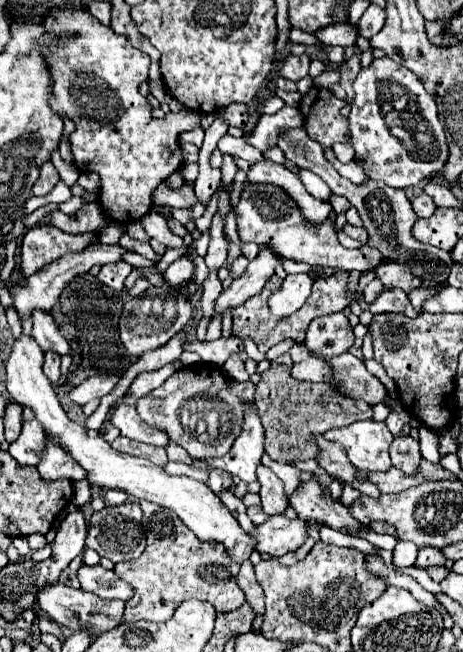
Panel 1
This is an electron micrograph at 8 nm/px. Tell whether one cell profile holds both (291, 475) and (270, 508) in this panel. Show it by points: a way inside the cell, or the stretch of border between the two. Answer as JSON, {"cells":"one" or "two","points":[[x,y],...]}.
{"cells":"two","points":[[260,463],[263,463],[265,466],[268,466],[283,481],[284,491],[288,497]]}

